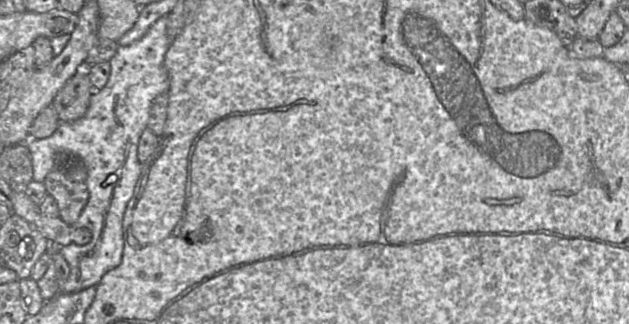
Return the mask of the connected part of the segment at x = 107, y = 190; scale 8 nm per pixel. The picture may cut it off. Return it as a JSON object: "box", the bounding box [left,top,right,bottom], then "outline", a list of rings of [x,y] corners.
{"box":[25,16,172,293],"outline":[[[167,16],[159,18],[152,24],[147,33],[138,41],[120,46],[109,61],[110,76],[106,85],[99,91],[94,91],[90,97],[86,113],[71,122],[60,121],[55,132],[43,139],[27,139],[25,144],[30,151],[33,169],[33,180],[43,182],[46,175],[54,168],[55,154],[69,151],[75,154],[87,169],[86,185],[89,191],[88,202],[80,217],[71,227],[86,228],[91,232],[91,240],[85,245],[71,243],[60,248],[67,261],[70,273],[60,284],[59,293],[77,293],[90,286],[97,286],[103,276],[117,267],[123,256],[123,217],[141,173],[142,164],[138,160],[137,150],[140,136],[147,128],[150,107],[153,100],[163,92],[168,92],[170,86],[169,74],[164,64],[165,54],[172,42],[166,30]]]}

